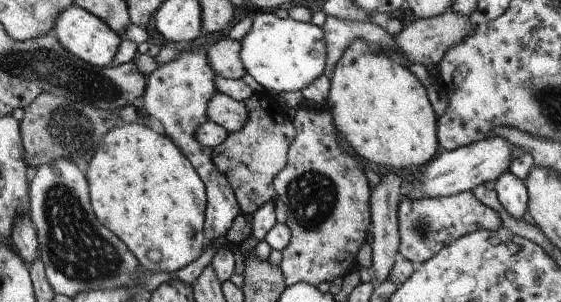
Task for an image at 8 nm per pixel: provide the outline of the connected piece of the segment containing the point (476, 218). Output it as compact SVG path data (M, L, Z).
M473 190L449 195L447 197L425 197L411 201L402 197L398 205L398 229L400 244L398 253L416 266L429 261L432 255L437 255L445 245L461 239L474 231L495 231L502 227L501 217L497 211L483 205L475 197Z

